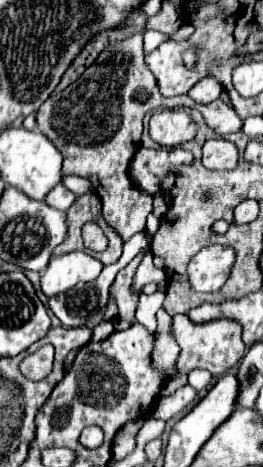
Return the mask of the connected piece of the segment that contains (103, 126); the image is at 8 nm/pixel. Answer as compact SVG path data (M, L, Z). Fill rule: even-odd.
M134 33L134 35L132 35L132 37L128 37L128 39L124 39L124 41L118 41L118 43L114 43L114 45L106 45L106 47L104 47L104 51L102 51L102 53L100 53L100 55L98 55L98 59L96 59L96 61L94 61L94 63L92 63L92 65L90 65L90 67L88 67L88 69L86 69L86 71L84 71L84 73L82 73L82 75L80 75L80 77L78 77L78 79L76 79L76 81L74 81L74 83L72 83L72 85L68 85L68 87L66 87L66 89L64 89L64 91L62 91L62 93L56 93L56 95L50 95L50 99L46 99L46 101L44 101L44 103L42 103L42 107L40 107L40 111L38 111L38 117L36 117L36 121L38 121L38 129L40 129L40 131L42 131L42 133L44 133L44 135L46 135L46 137L48 137L48 139L50 139L50 141L52 141L52 143L56 143L56 147L58 147L58 149L60 149L60 151L62 151L62 155L64 155L64 165L62 165L62 171L64 171L64 175L78 175L78 177L86 177L86 179L90 179L90 183L92 183L92 185L94 185L94 191L96 191L96 193L98 193L98 197L100 197L100 201L102 201L102 215L104 215L104 219L106 219L106 223L108 223L108 225L110 225L110 227L112 227L112 229L114 229L114 231L116 231L116 233L118 233L118 235L120 235L120 237L122 237L122 239L124 239L124 241L128 241L128 239L130 239L130 237L132 237L132 235L136 235L136 233L142 233L142 231L146 231L146 217L148 217L148 213L150 213L150 211L152 211L152 197L150 197L150 195L146 195L146 193L142 193L142 191L138 191L138 189L136 189L136 185L134 185L134 183L132 183L132 179L130 179L130 173L128 173L128 167L130 167L130 161L132 161L132 157L134 157L134 153L136 153L136 151L138 151L138 147L140 147L140 137L142 137L142 119L144 119L144 115L146 115L146 113L148 113L148 111L150 111L150 109L174 109L174 107L192 107L192 109L198 109L198 111L200 111L200 113L202 113L202 115L204 115L204 119L206 119L206 123L208 123L208 125L210 125L210 127L212 127L212 129L214 129L214 131L216 131L216 133L218 133L218 135L228 135L228 133L236 133L236 131L240 131L240 129L242 129L242 119L240 119L240 117L238 117L238 115L236 115L236 111L234 111L234 109L232 109L232 107L230 107L230 105L226 105L226 103L224 103L224 101L220 101L220 99L218 99L218 101L214 101L214 103L208 103L208 105L202 105L202 103L196 103L196 101L194 101L194 99L190 99L190 97L188 97L188 95L180 95L180 97L170 97L170 99L166 99L166 97L162 97L162 95L160 95L160 91L158 91L158 87L156 87L156 81L154 81L154 75L152 75L152 71L150 71L150 69L148 69L148 67L146 67L146 63L144 63L144 51L142 51L142 33ZM100 101L104 101L104 107L102 107L102 113L100 113L100 111L98 111L98 113L96 113L96 115L98 115L98 121L96 121L96 119L92 119L92 117L90 117L90 115L92 115L92 113L94 113L94 107L96 107L96 105L100 105Z

